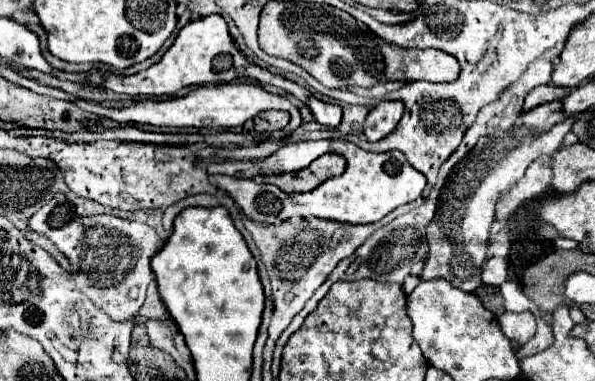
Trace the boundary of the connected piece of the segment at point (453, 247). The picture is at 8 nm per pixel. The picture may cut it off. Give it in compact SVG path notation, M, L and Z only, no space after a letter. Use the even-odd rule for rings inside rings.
M568 117L566 121L562 121L562 123L554 125L552 129L544 131L542 135L538 135L538 133L530 135L528 127L516 125L514 129L510 129L510 133L508 131L496 131L494 135L478 139L476 147L450 171L450 175L448 175L442 191L440 191L438 211L426 227L426 237L428 237L430 251L428 251L428 259L424 263L424 269L422 269L422 279L442 277L442 279L450 281L454 287L458 287L462 291L468 291L468 293L474 291L482 283L482 279L480 279L482 271L480 269L482 269L482 263L486 261L486 249L488 249L488 243L490 243L490 225L494 221L494 205L496 205L500 193L504 193L516 181L520 181L526 167L534 159L538 159L540 155L550 155L552 157L562 147L562 139L572 129L572 125L574 125L574 117Z

